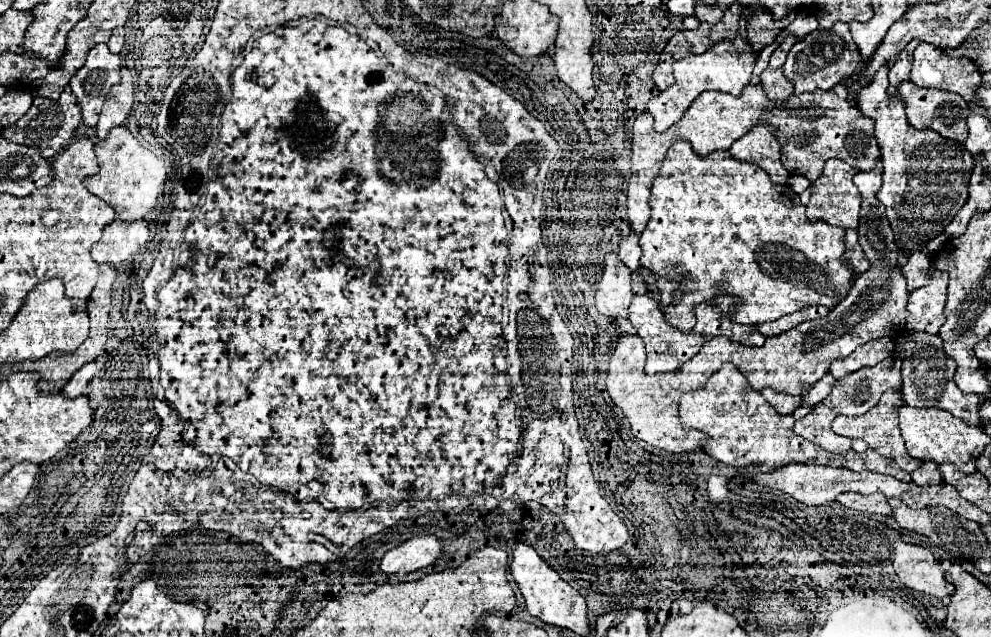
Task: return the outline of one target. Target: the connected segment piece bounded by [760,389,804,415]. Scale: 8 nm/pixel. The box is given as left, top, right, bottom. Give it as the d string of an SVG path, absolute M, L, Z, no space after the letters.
M762 389L760 391L766 401L780 413L780 415L792 415L800 405L802 405L802 395L788 395L782 391L774 391L774 389Z

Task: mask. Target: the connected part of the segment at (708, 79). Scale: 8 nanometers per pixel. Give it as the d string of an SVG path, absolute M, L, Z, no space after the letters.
M740 33L732 39L718 41L702 55L690 55L682 61L676 61L674 63L676 83L672 87L668 87L666 91L662 91L658 97L650 99L648 107L646 107L646 111L654 117L654 129L658 133L662 133L670 125L674 125L684 115L688 105L704 91L722 91L722 93L730 93L730 95L738 97L742 93L742 89L750 83L754 61L756 61L756 55L754 55L752 47L740 37Z

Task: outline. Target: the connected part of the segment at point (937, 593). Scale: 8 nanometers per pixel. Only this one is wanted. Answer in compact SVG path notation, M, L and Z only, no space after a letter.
M898 541L894 545L894 571L900 581L916 591L928 593L936 599L944 599L954 593L954 585L948 583L940 571L940 563L934 555L920 547Z

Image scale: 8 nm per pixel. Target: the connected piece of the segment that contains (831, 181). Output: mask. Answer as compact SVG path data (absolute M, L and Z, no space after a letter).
M826 161L822 175L818 181L812 183L810 191L810 203L806 205L806 217L808 221L826 221L830 225L842 227L842 229L856 229L858 227L858 211L860 211L860 193L856 185L852 183L852 177L858 173L858 169L846 165L844 161Z

